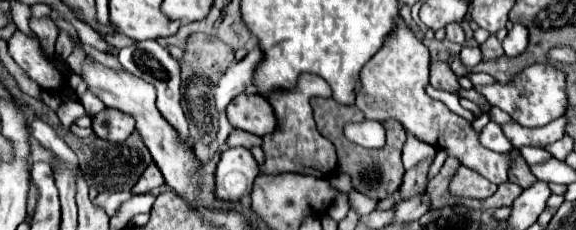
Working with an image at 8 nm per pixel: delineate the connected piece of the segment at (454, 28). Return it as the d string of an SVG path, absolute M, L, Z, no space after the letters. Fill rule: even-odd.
M449 23L445 27L445 31L447 31L447 39L449 41L455 41L455 43L463 43L465 41L465 33L463 33L463 29L461 29L459 23Z

